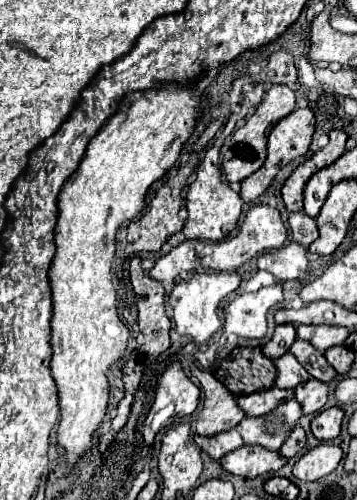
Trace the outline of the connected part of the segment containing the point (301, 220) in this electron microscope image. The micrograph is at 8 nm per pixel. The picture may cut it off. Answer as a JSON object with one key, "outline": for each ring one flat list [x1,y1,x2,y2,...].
{"outline":[[303,211,289,215,289,227,291,227,293,241,297,241,305,247,309,247,319,237,319,229,317,229,315,219,307,217]]}

